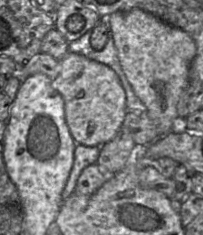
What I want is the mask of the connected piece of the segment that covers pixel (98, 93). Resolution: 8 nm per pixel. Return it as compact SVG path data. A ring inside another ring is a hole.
M68 52L59 62L59 73L52 79L52 87L64 100L65 120L70 134L77 144L88 147L100 147L114 138L122 127L127 111L126 95L118 75L107 65Z

